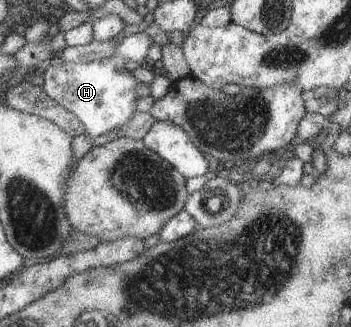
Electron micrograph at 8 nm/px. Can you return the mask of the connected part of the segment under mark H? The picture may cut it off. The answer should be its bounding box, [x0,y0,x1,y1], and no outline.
[42,29,153,138]

